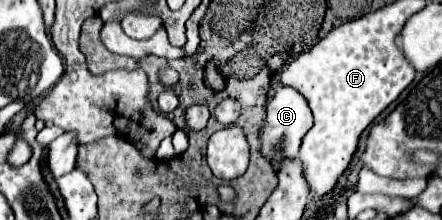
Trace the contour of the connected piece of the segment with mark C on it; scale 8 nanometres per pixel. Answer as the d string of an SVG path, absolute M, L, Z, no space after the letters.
M280 87L276 89L274 97L266 103L266 117L264 117L264 127L260 131L260 155L266 157L274 169L280 169L280 163L284 159L292 159L298 157L298 149L300 149L300 141L304 137L304 133L312 127L312 113L308 109L308 103L304 101L304 97L300 97L300 93L296 93L294 89L288 87Z

